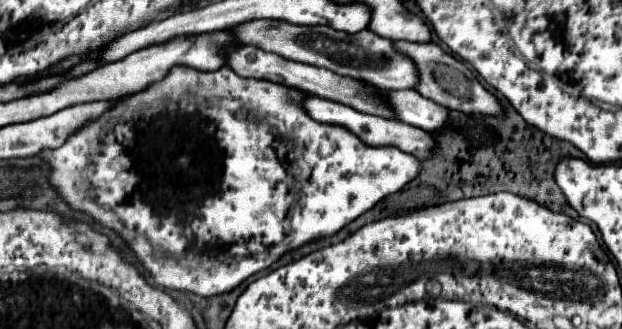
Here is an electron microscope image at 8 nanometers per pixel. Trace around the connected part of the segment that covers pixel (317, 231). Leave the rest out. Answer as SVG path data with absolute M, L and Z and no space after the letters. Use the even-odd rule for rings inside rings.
M177 65L177 67L173 67L161 81L155 81L155 83L147 85L143 91L139 91L139 93L135 93L135 95L121 97L119 103L115 103L115 107L113 107L111 111L107 111L107 113L103 113L99 119L93 119L91 123L83 125L77 133L69 135L69 139L67 139L59 149L43 149L37 157L43 159L43 161L51 167L49 183L51 183L51 187L53 187L57 193L61 191L65 203L67 203L73 211L83 212L86 216L91 216L95 223L98 224L99 221L104 227L114 230L123 240L128 242L130 248L136 255L138 263L142 265L145 271L150 273L157 286L160 286L163 289L189 291L189 293L195 293L195 295L199 295L199 297L215 297L215 295L223 295L223 293L233 291L233 289L239 287L247 277L251 277L253 273L267 269L283 254L287 253L287 251L300 248L311 241L317 241L317 239L325 239L325 237L335 235L335 233L341 231L345 225L349 225L351 221L355 221L359 215L363 215L365 211L369 211L371 207L375 207L381 199L393 195L393 193L397 193L397 191L401 191L401 189L403 189L411 179L415 179L415 177L419 175L419 171L421 171L421 161L419 161L417 157L409 155L409 153L403 153L403 151L397 149L397 147L371 147L371 145L363 143L355 133L351 133L351 131L345 129L345 127L327 125L327 123L317 123L317 121L313 121L313 119L303 111L303 99L305 99L303 91L297 91L297 89L291 89L291 87L285 87L285 85L279 85L279 83L271 83L271 81L243 79L243 77L235 75L229 67L223 67L223 69L213 71L213 73L199 73L199 71L191 69L191 67ZM215 97L227 97L227 99L233 97L233 99L239 99L242 103L242 107L239 111L223 109L223 107L217 103ZM253 113L263 113L263 117L271 117L271 121L275 121L275 125L279 125L279 131L277 131L277 127L275 127L269 119L255 119ZM281 138L295 139L299 148L303 149L303 159L305 159L305 163L311 167L311 177L309 177L307 183L303 183L300 197L292 206L291 203L297 199L297 189L295 189L293 177L297 177L297 175L301 173L301 167L299 167L299 159L297 159L297 145L295 145L293 141L287 141L287 139ZM143 159L145 159L145 191L143 191ZM81 175L87 177L87 181L89 181L89 183L85 185L87 189L77 189L77 187L75 187L75 181L77 181ZM189 245L207 247L207 249L209 249L207 253L209 253L211 257L217 259L217 257L223 255L223 257L229 257L229 261L227 261L227 265L219 265L219 269L205 269L205 271L187 271L187 269L179 269L179 263L176 264L176 261L183 259L183 251L185 251Z

